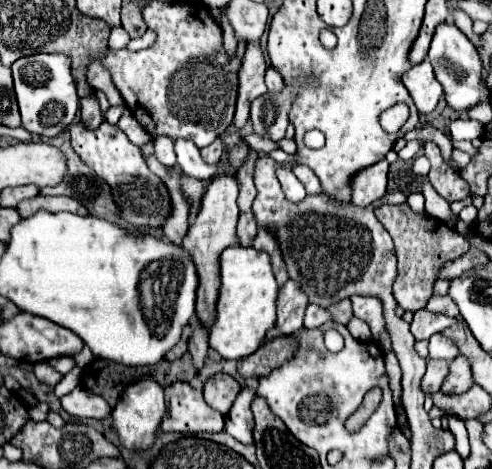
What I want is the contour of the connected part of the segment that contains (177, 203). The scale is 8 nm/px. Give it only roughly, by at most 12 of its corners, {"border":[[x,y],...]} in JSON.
{"border":[[153,156],[147,160],[167,184],[173,214],[163,234],[181,246],[189,228],[189,206],[179,188],[179,168],[167,168]]}

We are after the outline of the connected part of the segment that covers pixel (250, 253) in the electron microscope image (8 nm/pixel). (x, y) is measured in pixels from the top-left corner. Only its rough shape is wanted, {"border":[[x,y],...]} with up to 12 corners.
{"border":[[231,246],[219,264],[209,348],[253,354],[275,326],[265,252]]}

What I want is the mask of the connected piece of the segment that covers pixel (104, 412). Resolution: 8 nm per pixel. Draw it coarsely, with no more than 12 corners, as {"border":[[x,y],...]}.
{"border":[[77,386],[61,398],[75,418],[103,420],[111,414],[101,396]]}

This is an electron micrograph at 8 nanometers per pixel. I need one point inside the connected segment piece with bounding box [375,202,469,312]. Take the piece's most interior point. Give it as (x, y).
(422, 243)

